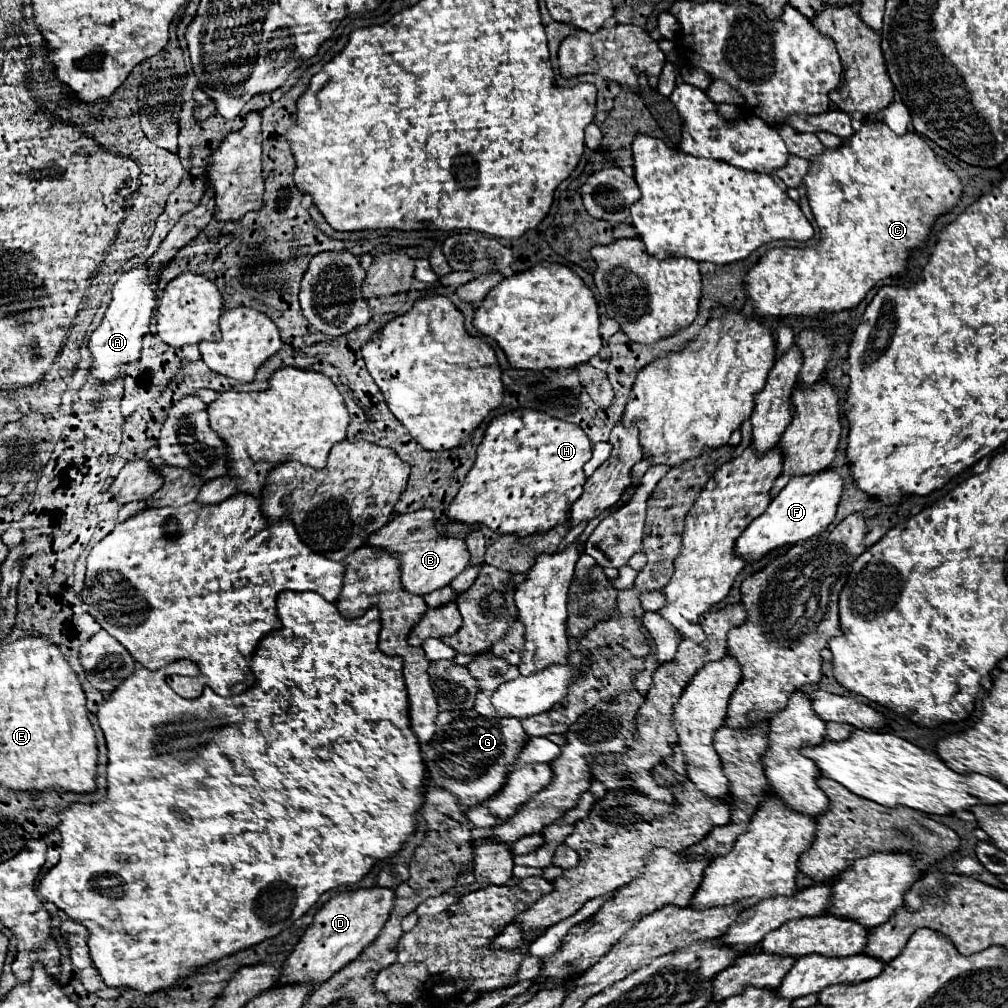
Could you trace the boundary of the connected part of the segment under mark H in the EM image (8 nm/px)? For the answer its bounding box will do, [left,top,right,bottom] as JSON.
[448,408,592,538]

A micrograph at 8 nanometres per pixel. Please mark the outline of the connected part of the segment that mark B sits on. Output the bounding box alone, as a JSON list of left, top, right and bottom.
[366,512,470,596]

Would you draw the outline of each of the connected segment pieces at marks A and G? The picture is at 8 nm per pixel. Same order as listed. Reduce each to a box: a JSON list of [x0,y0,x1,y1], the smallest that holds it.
[[88,264,158,384],[422,710,526,808]]

